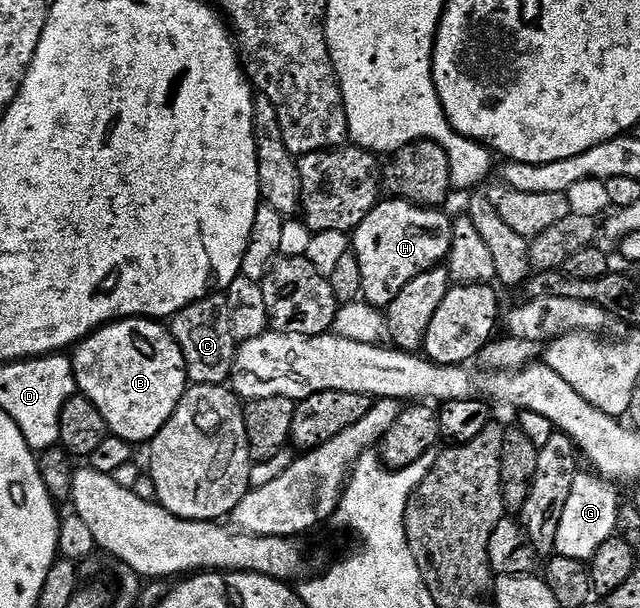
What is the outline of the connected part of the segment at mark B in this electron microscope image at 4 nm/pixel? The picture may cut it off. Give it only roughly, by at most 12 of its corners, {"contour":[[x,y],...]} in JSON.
{"contour":[[122,318],[72,349],[77,392],[144,445],[189,384],[172,331]]}

